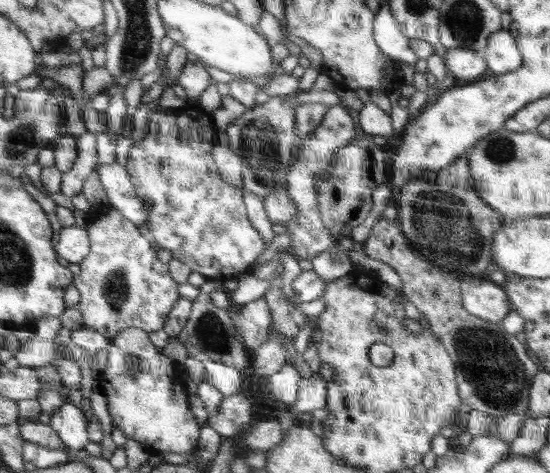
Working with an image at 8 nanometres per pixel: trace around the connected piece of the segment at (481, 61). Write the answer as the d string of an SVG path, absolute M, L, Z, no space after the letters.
M444 49L442 57L448 74L456 78L475 81L488 71L483 53L473 49Z

